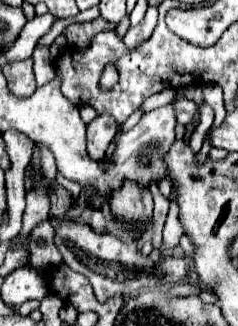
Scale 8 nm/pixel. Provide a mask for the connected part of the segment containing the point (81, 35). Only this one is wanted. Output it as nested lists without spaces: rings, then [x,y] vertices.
[[[95,18],[91,22],[83,22],[83,24],[71,24],[65,28],[65,36],[69,40],[69,44],[77,50],[85,50],[85,46],[89,46],[91,38],[99,32],[105,32],[105,30],[115,30],[115,24],[107,22],[105,18]]]

